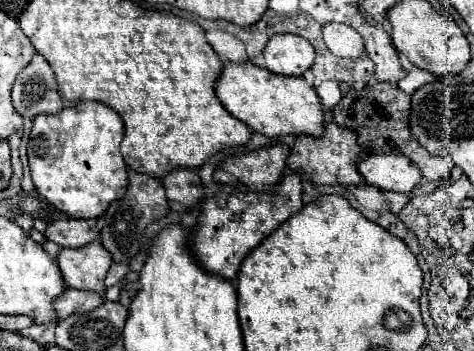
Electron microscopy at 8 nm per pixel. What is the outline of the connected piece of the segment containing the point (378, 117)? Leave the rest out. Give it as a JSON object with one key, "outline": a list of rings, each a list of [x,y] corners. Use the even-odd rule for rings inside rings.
{"outline":[[[374,83],[374,85],[364,85],[360,89],[350,89],[340,99],[340,103],[334,107],[332,115],[340,127],[348,127],[356,133],[358,145],[362,149],[366,149],[368,153],[406,155],[418,165],[418,169],[422,171],[422,177],[426,181],[438,181],[438,179],[450,177],[454,163],[450,159],[430,155],[412,137],[412,133],[410,133],[410,95],[400,91],[396,85]]]}

